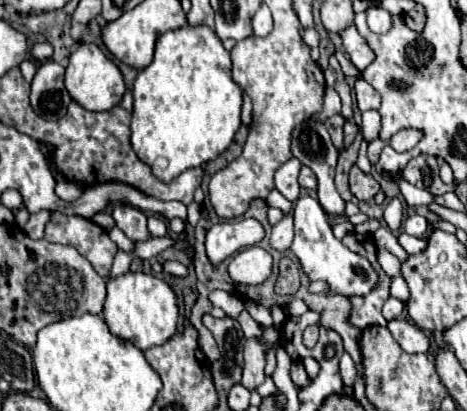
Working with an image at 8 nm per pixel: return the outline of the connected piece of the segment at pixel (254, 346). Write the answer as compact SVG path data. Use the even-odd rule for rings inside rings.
M271 326L271 328L265 328L263 330L263 338L261 340L247 340L245 342L245 352L243 352L243 378L241 378L241 384L249 390L255 390L263 380L265 380L265 374L263 374L263 368L265 368L265 348L273 342L279 340L279 332Z

